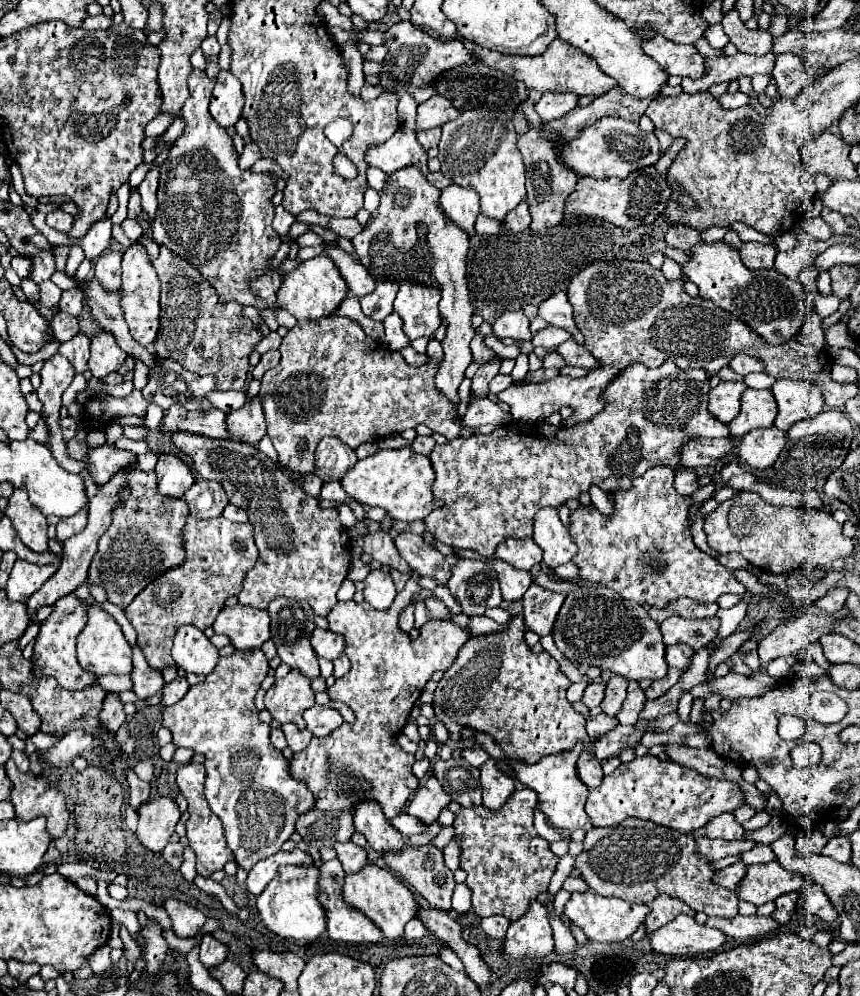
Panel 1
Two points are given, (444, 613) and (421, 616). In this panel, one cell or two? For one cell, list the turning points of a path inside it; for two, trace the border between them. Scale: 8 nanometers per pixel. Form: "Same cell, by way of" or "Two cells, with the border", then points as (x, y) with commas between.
Two cells, with the border (424, 602), (430, 614), (430, 619)

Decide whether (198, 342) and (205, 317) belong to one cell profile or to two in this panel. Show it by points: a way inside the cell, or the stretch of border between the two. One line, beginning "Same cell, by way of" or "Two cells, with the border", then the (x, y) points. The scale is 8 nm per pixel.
Same cell, by way of (197, 341)

